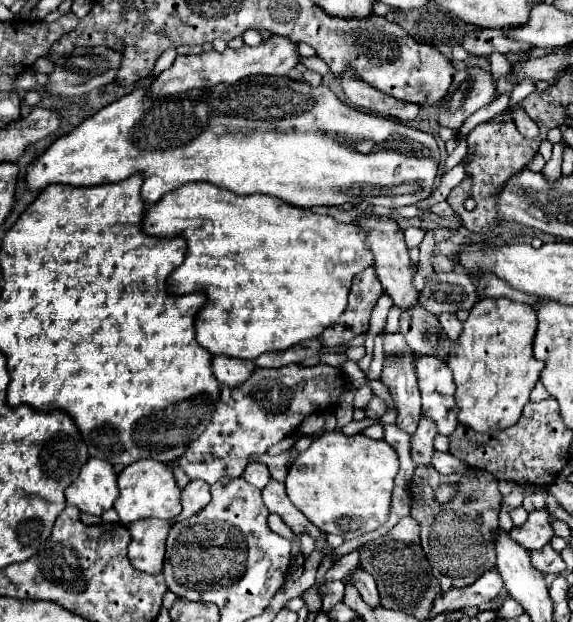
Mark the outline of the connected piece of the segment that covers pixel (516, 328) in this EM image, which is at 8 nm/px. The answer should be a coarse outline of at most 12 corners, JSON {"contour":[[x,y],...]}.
{"contour":[[471,308],[447,366],[457,420],[513,426],[543,370],[537,312]]}

